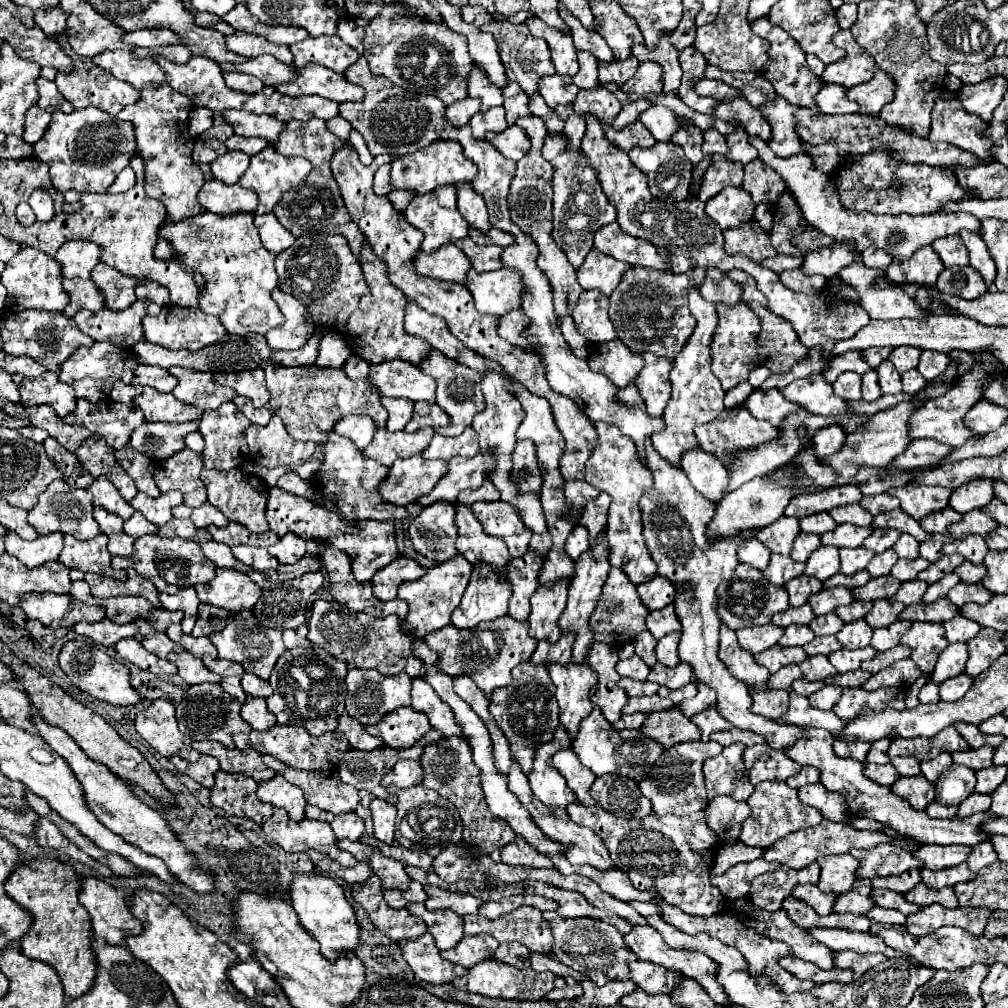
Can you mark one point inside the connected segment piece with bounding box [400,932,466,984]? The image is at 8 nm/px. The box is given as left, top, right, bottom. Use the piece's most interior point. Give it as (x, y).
(422, 955)

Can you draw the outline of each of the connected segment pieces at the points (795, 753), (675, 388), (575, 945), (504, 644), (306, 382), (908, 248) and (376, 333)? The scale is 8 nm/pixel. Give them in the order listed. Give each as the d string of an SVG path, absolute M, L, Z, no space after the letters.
M804 728L804 738L798 740L792 748L788 748L786 754L798 764L808 764L808 766L818 768L820 770L820 782L828 790L842 794L846 798L846 802L850 806L850 812L854 816L874 818L874 820L878 820L878 822L882 822L886 826L896 828L902 836L912 836L918 842L926 842L926 844L966 844L966 846L976 846L980 840L988 838L988 836L980 834L978 826L982 824L982 820L992 818L990 812L972 814L968 818L952 818L952 820L934 820L926 812L914 812L914 808L908 808L908 804L904 804L904 800L896 798L894 792L888 786L880 786L880 784L868 780L862 774L862 768L864 768L862 762L836 756L834 750L832 750L832 742L834 742L834 736L828 734L828 730Z
M692 290L688 308L690 308L692 316L696 318L698 326L696 326L694 334L688 338L688 342L684 344L682 352L676 356L674 368L670 372L672 396L670 396L668 408L664 410L666 428L652 436L652 444L658 450L658 454L664 460L668 460L672 466L678 466L678 468L680 468L680 456L684 456L684 452L688 452L688 448L698 448L694 426L718 418L720 412L724 410L722 400L726 396L720 382L716 380L716 376L710 370L710 364L712 364L712 336L714 336L716 324L718 324L716 306L710 304L710 302L704 302L700 298L700 292Z
M544 912L544 920L552 924L554 946L552 954L562 964L586 974L594 984L604 986L610 980L632 980L648 994L670 994L676 982L680 980L680 972L672 972L652 964L648 960L640 960L622 940L622 934L604 920L598 918L558 918L554 912Z
M508 614L500 616L498 620L484 622L472 630L460 630L450 624L434 634L428 634L424 640L432 650L438 652L438 666L442 672L446 672L448 676L470 676L488 698L496 688L510 684L510 670L516 664L530 660L538 644L538 640L532 640L532 636L528 634L528 620L512 620L512 616Z
M244 336L246 342L262 356L262 370L266 374L266 384L272 394L270 410L282 418L286 430L296 440L312 440L324 444L324 436L334 430L336 420L348 414L366 414L378 428L386 426L386 412L380 404L380 392L368 384L368 378L350 380L342 368L316 368L312 366L282 366L270 362L272 348L268 348L264 336Z
M750 136L750 144L758 150L758 158L764 164L772 166L784 178L784 182L788 184L788 188L796 196L808 224L820 228L824 234L832 236L836 242L852 242L856 252L864 252L866 248L872 246L872 248L880 248L884 252L890 252L892 258L908 258L918 248L930 246L934 240L944 238L948 234L958 234L964 228L972 230L972 232L980 230L980 220L976 220L970 214L962 214L962 212L956 212L956 214L928 214L928 216L908 216L908 214L874 216L870 212L860 212L858 214L854 210L846 210L846 208L842 208L842 204L838 200L834 178L828 176L826 172L820 172L820 170L812 168L812 158L808 156L808 152L798 152L798 154L792 154L788 158L780 158L758 136Z
M364 244L360 262L362 262L362 272L370 286L370 292L368 292L368 296L364 296L360 300L358 310L348 318L346 340L352 348L352 352L370 364L382 364L386 360L402 358L402 360L408 360L408 362L420 366L424 362L424 358L428 356L428 352L432 350L432 346L428 344L428 340L418 340L416 336L408 336L408 332L404 332L402 320L404 320L406 296L396 286L390 284L386 264L378 256L374 256L374 252L368 244Z

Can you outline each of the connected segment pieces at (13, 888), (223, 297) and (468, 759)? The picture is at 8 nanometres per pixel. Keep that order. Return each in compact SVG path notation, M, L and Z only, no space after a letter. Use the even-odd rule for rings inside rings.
M54 858L32 860L16 868L6 880L8 896L12 896L12 900L16 900L22 908L30 910L34 916L34 924L20 940L24 956L50 964L58 972L64 992L70 998L80 998L82 994L86 994L96 980L92 918L78 900L80 888L82 884L74 868L68 864L60 864Z
M204 212L176 224L166 220L158 236L172 242L180 260L206 278L206 290L200 294L200 308L216 316L230 334L266 334L284 322L270 296L278 286L278 274L274 270L276 256L260 244L252 212L236 212L236 216L212 216L212 212ZM250 312L262 314L256 316Z
M440 738L438 742L428 744L422 750L420 764L424 768L422 786L436 790L442 798L450 800L456 806L456 810L460 812L460 818L462 818L462 828L464 828L462 836L468 844L472 842L484 854L490 854L492 850L502 848L504 844L514 840L516 834L512 832L512 828L508 828L508 824L504 824L504 820L496 820L496 816L492 816L492 812L488 812L488 804L484 800L484 792L482 792L482 784L480 784L480 770L472 762L472 752L470 752L470 746L466 740Z

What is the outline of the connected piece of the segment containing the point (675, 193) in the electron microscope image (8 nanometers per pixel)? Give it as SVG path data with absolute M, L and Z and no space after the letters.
M656 142L652 148L632 148L630 152L632 162L648 176L650 192L656 198L672 198L672 200L684 200L690 190L690 178L692 178L692 164L688 164L688 158L684 156L684 150L676 148L672 142Z

